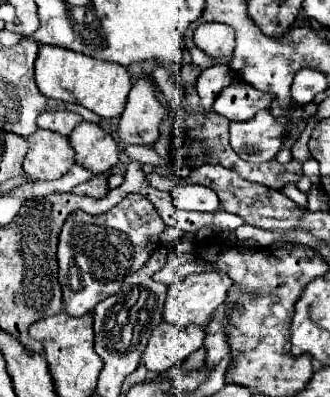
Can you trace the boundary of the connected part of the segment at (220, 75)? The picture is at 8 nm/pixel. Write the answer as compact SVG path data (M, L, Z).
M217 64L217 66L211 66L207 70L201 72L199 80L197 80L197 94L201 98L201 106L209 112L213 112L213 102L215 98L219 96L219 92L229 86L233 82L233 74L227 66L223 64Z

